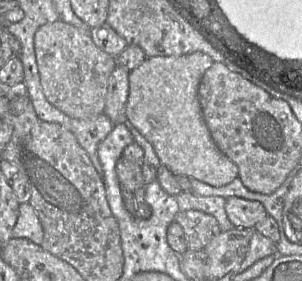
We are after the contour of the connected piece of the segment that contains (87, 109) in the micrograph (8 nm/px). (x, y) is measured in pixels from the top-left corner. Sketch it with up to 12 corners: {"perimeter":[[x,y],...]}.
{"perimeter":[[58,20],[36,31],[40,83],[74,119],[104,113],[117,59]]}

